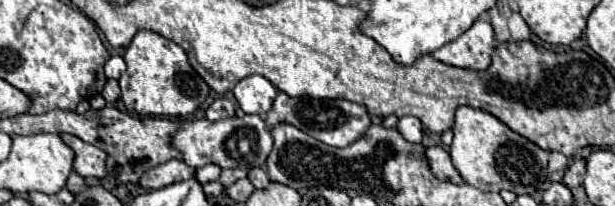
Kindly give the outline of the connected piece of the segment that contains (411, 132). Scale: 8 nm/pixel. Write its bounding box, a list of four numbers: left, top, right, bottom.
[398,117,422,143]

